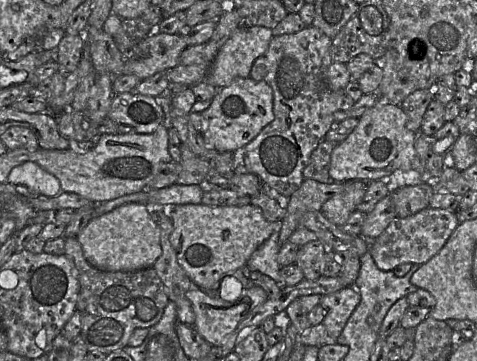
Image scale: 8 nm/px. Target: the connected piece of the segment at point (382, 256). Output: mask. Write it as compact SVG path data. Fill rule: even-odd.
M430 207L405 218L395 217L376 239L369 241L370 253L383 271L393 271L403 263L422 265L442 249L458 224L455 212Z

